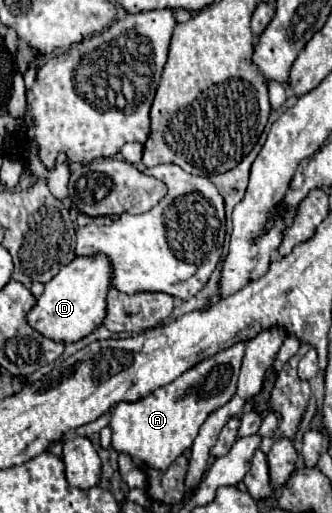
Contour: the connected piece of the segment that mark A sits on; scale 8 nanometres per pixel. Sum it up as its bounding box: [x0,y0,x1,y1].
[110,341,246,469]

